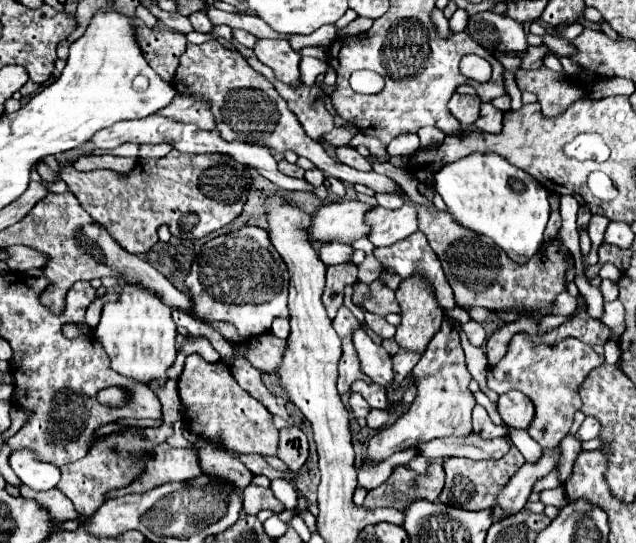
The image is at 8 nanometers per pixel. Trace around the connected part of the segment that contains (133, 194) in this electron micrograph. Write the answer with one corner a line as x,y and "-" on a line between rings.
178,151
168,153
160,161
146,161
136,167
136,171
130,171
128,177
118,177
112,171
76,171
74,167
64,167
62,181
68,185
68,189
76,195
80,205
90,213
90,217
102,225
108,235
122,245
132,255
146,253
156,241
156,231
160,225
168,225
170,233
178,239
198,239
208,233
214,233
222,227
226,227
230,221
234,221
246,203
246,195
250,189
252,179
248,177
248,169
242,165
234,165
226,155
182,155

